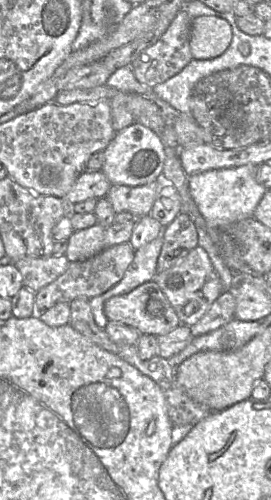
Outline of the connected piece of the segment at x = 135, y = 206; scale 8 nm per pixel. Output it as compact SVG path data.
M159 182L141 186L112 185L106 194L114 212L130 212L136 218L149 215L159 192Z

